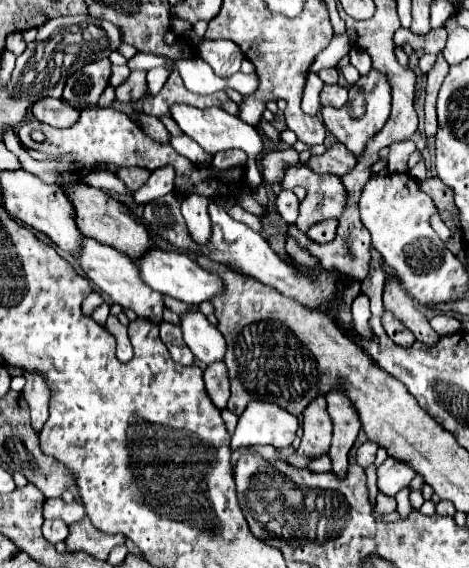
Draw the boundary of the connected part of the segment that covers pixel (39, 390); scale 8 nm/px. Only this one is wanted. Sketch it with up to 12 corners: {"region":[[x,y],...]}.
{"region":[[23,371],[23,397],[39,431],[47,421],[51,391],[37,371]]}

